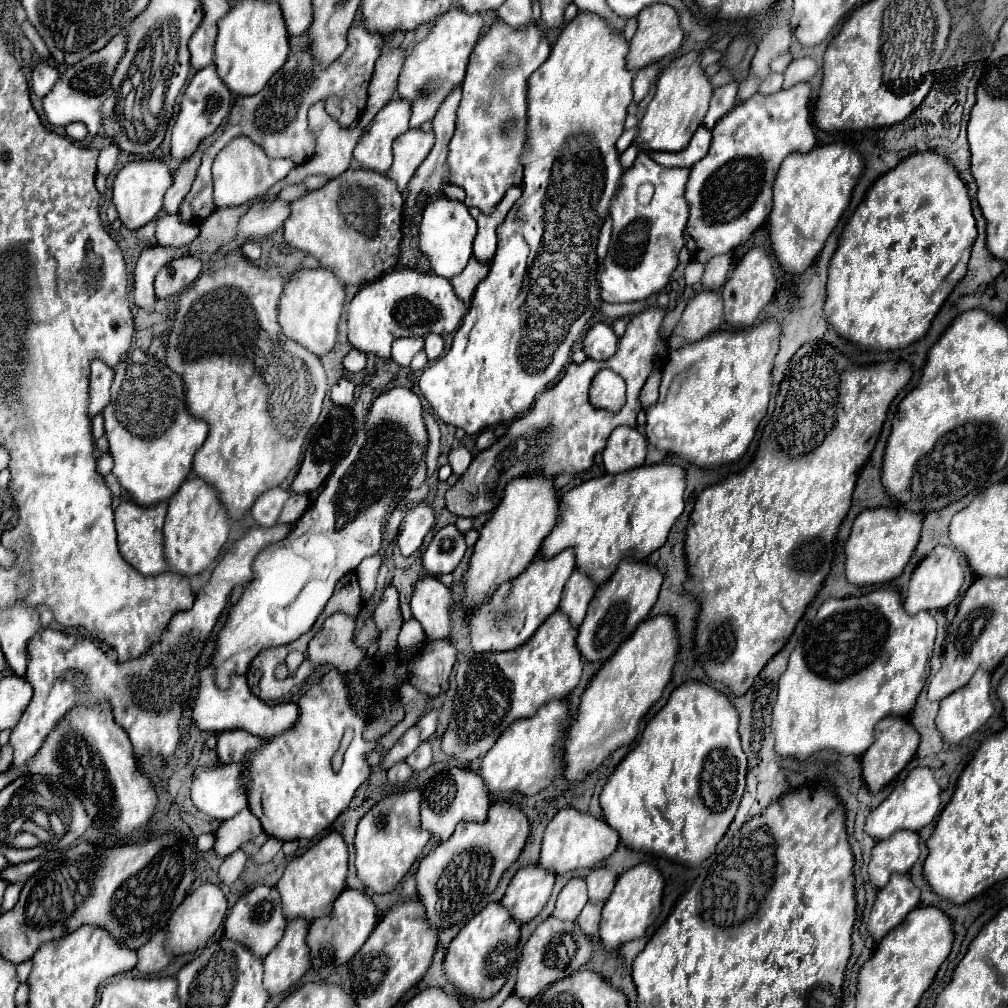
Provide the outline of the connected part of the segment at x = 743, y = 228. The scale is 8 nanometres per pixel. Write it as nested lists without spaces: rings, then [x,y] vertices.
[[[799,82],[775,94],[755,94],[735,106],[713,128],[707,156],[693,164],[687,182],[689,222],[685,226],[685,246],[697,262],[727,254],[747,242],[767,220],[773,206],[773,180],[779,164],[791,152],[809,152],[815,134],[809,120],[809,84]]]

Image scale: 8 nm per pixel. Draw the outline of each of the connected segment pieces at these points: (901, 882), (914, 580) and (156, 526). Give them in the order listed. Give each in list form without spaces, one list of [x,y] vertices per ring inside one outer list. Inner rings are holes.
[[[893,876],[885,888],[877,892],[877,900],[873,904],[869,916],[869,934],[875,942],[883,940],[897,924],[903,922],[907,912],[911,912],[919,904],[919,888],[913,880],[905,876]]]
[[[937,546],[915,568],[915,572],[911,576],[911,582],[909,582],[909,594],[903,602],[903,606],[911,616],[915,616],[921,610],[945,610],[957,598],[961,584],[963,584],[961,554],[951,546]]]
[[[127,500],[115,508],[119,552],[135,570],[139,570],[145,576],[155,576],[155,574],[161,574],[167,570],[167,562],[163,556],[165,514],[167,514],[167,502],[159,502],[155,506],[139,506],[139,504]]]

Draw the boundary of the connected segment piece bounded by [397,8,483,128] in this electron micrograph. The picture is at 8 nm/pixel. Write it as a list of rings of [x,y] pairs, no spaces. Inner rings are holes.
[[[451,8],[445,14],[441,14],[435,22],[435,26],[429,30],[427,38],[421,40],[411,56],[407,56],[403,70],[399,74],[399,86],[397,92],[403,100],[411,102],[411,128],[419,128],[423,122],[433,120],[439,104],[445,100],[445,96],[461,84],[467,70],[467,60],[473,50],[473,46],[479,40],[483,28],[481,14],[467,14],[461,8]]]

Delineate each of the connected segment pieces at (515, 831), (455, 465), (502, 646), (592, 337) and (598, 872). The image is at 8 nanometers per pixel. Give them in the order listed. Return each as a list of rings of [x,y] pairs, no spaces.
[[[495,802],[487,822],[463,822],[455,834],[431,850],[415,872],[417,894],[427,910],[431,928],[449,928],[477,914],[497,888],[503,872],[519,858],[529,836],[529,820],[523,810],[509,802]]]
[[[460,446],[449,453],[449,464],[453,469],[453,474],[463,475],[469,467],[473,456],[464,446]]]
[[[563,550],[555,558],[541,558],[537,556],[527,570],[511,582],[505,582],[493,598],[477,608],[471,618],[471,644],[475,652],[489,652],[489,650],[513,650],[527,642],[533,632],[559,608],[561,590],[569,580],[571,572],[575,570],[575,552]]]
[[[597,322],[589,328],[589,332],[583,340],[583,352],[595,360],[607,360],[617,350],[617,342],[619,342],[619,338],[615,336],[613,328],[603,322]]]
[[[595,868],[587,878],[587,892],[589,892],[589,902],[605,902],[611,892],[613,892],[613,886],[617,882],[617,874],[611,870],[611,868]]]

